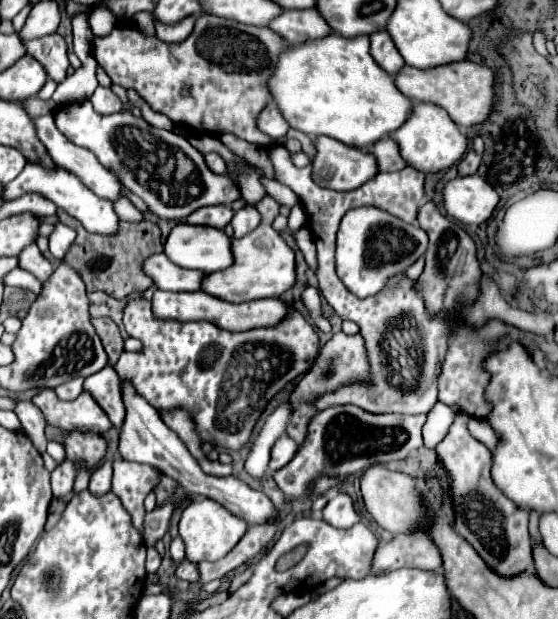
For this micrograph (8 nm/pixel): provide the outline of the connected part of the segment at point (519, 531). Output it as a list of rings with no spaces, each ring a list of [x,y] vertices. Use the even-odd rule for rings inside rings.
[[[458,411],[448,435],[436,445],[438,465],[450,479],[448,491],[454,509],[454,529],[478,551],[478,555],[488,563],[490,569],[510,577],[526,571],[532,565],[528,511],[506,499],[506,495],[502,495],[502,491],[498,491],[498,487],[494,485],[490,475],[492,451],[470,435],[466,427],[468,421],[470,417]]]

